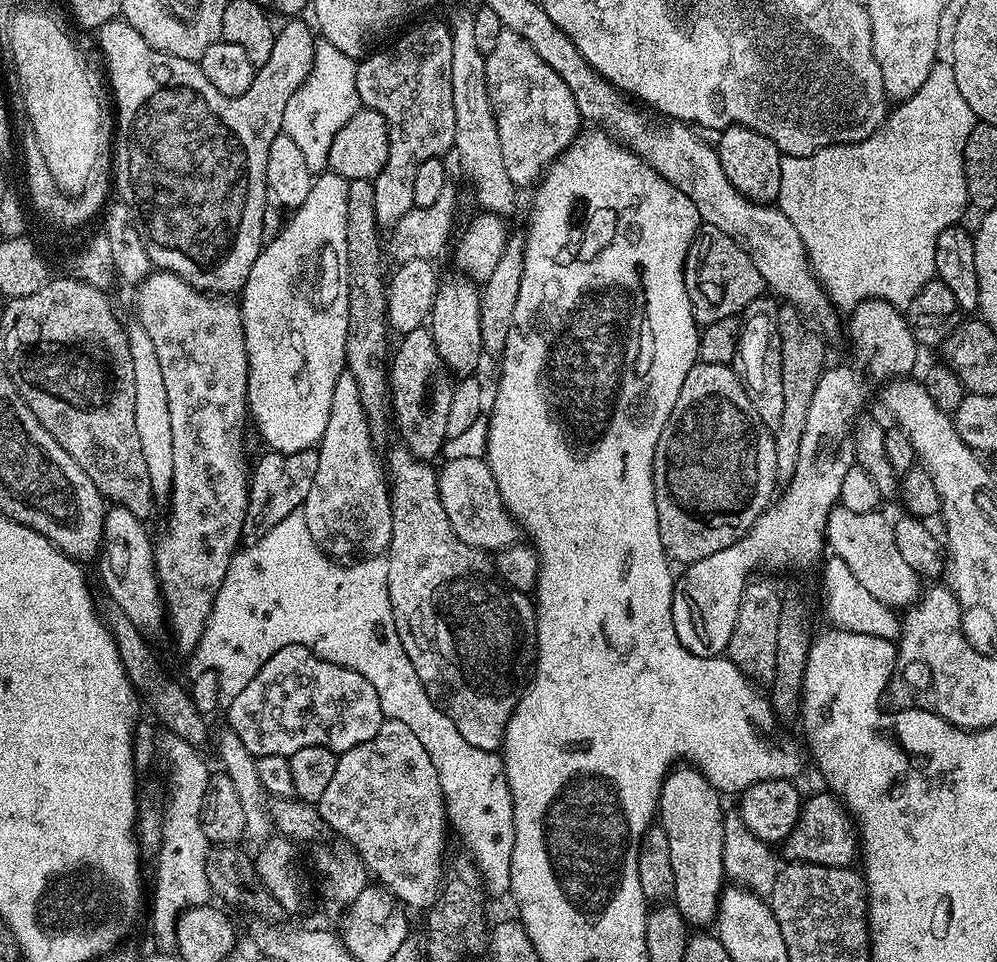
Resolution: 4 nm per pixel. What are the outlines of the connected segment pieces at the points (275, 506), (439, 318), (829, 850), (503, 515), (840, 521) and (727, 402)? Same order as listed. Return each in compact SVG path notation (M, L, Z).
M307 448L294 454L285 452L265 451L265 456L261 458L250 472L248 482L248 513L244 519L243 535L248 538L264 536L282 518L286 518L292 512L299 512L306 502L306 494L310 494L310 486L314 486L314 473L318 471L318 451L316 448Z
M467 278L448 280L439 285L432 303L430 331L436 349L449 372L457 377L471 377L480 364L480 356L484 352L482 342L482 322L480 321L480 288Z
M821 790L817 796L803 801L800 806L800 817L785 838L782 851L789 861L798 864L821 864L831 868L846 868L855 865L858 860L858 833L856 825L839 796Z
M456 456L448 460L438 472L438 494L454 526L454 534L475 548L482 548L489 554L495 554L502 548L510 548L521 539L522 529L508 513L508 507L498 494L498 482L490 470L487 459L476 456Z
M835 507L828 515L828 530L826 544L831 555L842 558L846 566L862 582L862 587L870 590L878 602L887 608L904 610L916 603L922 591L921 577L910 570L909 564L898 551L898 542L894 542L893 521L883 516L883 511L877 510L866 514L854 514L854 510Z
M697 362L686 374L686 382L682 382L682 394L678 394L678 402L674 402L674 410L662 430L662 438L658 438L658 446L654 450L654 466L652 467L652 481L654 482L654 502L658 510L658 534L662 538L664 553L669 561L680 566L687 566L694 562L702 562L702 558L710 558L710 554L718 554L718 550L726 550L726 546L734 546L754 526L754 522L768 509L777 495L778 454L776 453L776 437L773 429L765 426L762 418L758 418L758 410L748 397L748 389L744 387L744 381L738 375L735 367L727 364L702 364Z

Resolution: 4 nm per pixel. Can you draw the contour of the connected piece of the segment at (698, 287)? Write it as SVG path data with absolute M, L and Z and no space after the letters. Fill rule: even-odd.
M705 227L697 231L692 239L688 257L684 263L684 281L690 294L690 306L697 325L713 324L722 318L739 317L750 306L750 302L765 295L766 285L758 266L750 262L746 250L726 238L722 230Z

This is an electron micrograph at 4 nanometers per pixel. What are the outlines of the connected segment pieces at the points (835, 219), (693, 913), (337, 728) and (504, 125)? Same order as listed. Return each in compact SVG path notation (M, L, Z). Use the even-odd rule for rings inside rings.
M937 62L926 77L926 82L914 90L910 98L899 101L889 111L888 119L884 125L870 138L853 144L835 144L826 146L809 156L786 156L780 157L780 169L782 170L782 182L778 186L778 207L790 218L794 224L794 230L798 230L798 238L802 238L802 246L808 255L808 261L812 264L812 270L816 273L824 292L832 302L833 308L841 313L851 313L862 300L885 300L896 308L907 309L912 299L930 282L936 275L934 266L934 246L938 242L938 234L947 228L955 228L961 223L964 211L969 211L968 191L966 190L966 178L964 177L964 147L966 138L970 138L970 130L978 123L977 117L973 116L966 98L958 90L958 82L954 82L954 70L951 63Z
M691 766L673 767L660 785L658 827L664 831L670 842L670 866L674 866L676 891L674 903L689 926L708 926L715 921L720 894L726 887L726 873L722 866L722 826L726 809L720 805L720 800L721 793L701 774L700 769Z
M286 646L278 650L250 678L246 690L238 694L227 705L227 727L242 740L242 746L250 750L254 757L292 756L294 750L302 750L302 746L322 746L331 752L341 753L358 746L362 742L370 742L374 734L384 725L385 714L380 705L378 694L362 674L349 668L338 666L329 660L316 656L306 646Z
M506 30L499 36L494 50L486 53L484 61L490 106L498 126L498 143L502 145L502 162L506 166L506 174L510 174L510 182L514 182L517 189L524 190L527 184L535 185L546 169L567 150L570 142L574 142L582 130L582 117L574 102L574 94L570 94L570 86L566 86L550 65L538 58L534 46L530 46L522 34Z

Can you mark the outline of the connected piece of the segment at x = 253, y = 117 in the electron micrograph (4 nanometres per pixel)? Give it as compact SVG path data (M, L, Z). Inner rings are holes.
M123 18L106 22L98 30L100 52L104 55L102 64L106 69L106 80L110 85L111 95L114 97L115 191L120 191L119 199L126 206L130 206L130 210L134 214L136 225L140 227L140 233L144 239L146 254L150 254L150 262L153 269L178 274L178 278L182 278L182 282L194 286L199 292L207 292L209 294L239 293L250 274L250 266L254 266L258 254L263 250L266 243L262 234L262 218L264 217L266 206L270 203L270 193L268 191L268 183L266 182L266 154L270 150L270 142L274 142L274 138L281 135L284 126L286 102L290 102L294 92L300 91L305 78L310 74L317 42L313 29L311 27L308 29L300 21L300 18L289 19L285 24L288 25L284 29L282 27L279 29L274 42L274 54L270 54L270 62L257 67L254 86L250 86L250 90L246 90L246 94L241 96L218 94L218 90L214 90L214 86L210 86L210 82L206 79L206 74L202 74L197 61L171 56L165 52L159 52L157 48L152 48L150 42L146 42L146 38L142 38L142 34L138 34L138 30L134 30L134 26L130 26L128 21Z

